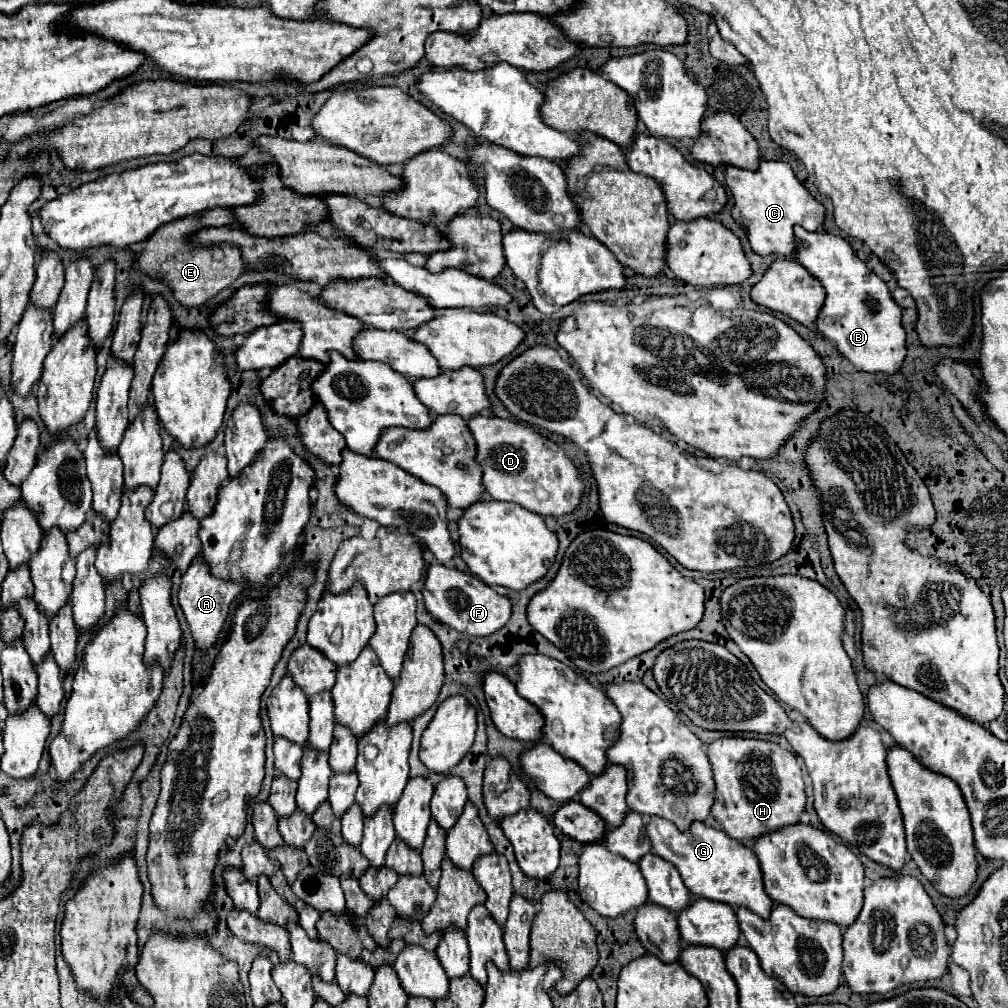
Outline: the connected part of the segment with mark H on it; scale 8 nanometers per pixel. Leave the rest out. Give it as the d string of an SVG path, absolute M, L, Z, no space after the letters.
M720 738L708 746L708 758L716 780L716 802L712 806L712 816L722 824L724 832L738 842L754 842L756 838L776 832L780 828L800 822L800 814L806 806L806 786L802 780L802 768L798 758L768 740L748 740L748 738Z

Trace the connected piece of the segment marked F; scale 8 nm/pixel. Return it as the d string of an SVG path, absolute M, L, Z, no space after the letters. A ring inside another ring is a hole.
M432 564L428 568L422 596L424 596L426 610L436 620L440 620L442 624L448 624L458 632L472 634L472 636L490 636L498 632L500 628L506 626L512 614L512 602L506 596L496 594L480 578L454 568L446 568L442 564Z

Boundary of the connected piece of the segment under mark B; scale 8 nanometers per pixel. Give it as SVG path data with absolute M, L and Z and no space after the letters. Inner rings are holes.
M796 226L798 252L796 260L826 288L826 302L818 316L818 330L832 340L840 354L848 358L858 370L896 374L906 358L906 332L900 324L902 310L892 300L884 280L876 276L854 254L852 246L834 234L806 232Z

